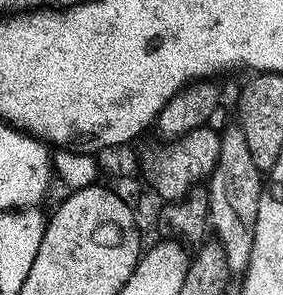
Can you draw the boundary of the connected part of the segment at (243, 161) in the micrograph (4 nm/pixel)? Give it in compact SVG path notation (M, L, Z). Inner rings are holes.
M239 128L221 131L219 160L208 177L210 192L209 225L214 226L217 241L222 243L231 271L245 271L254 247L254 225L258 215L258 197L262 194L263 175L253 163L245 132Z

